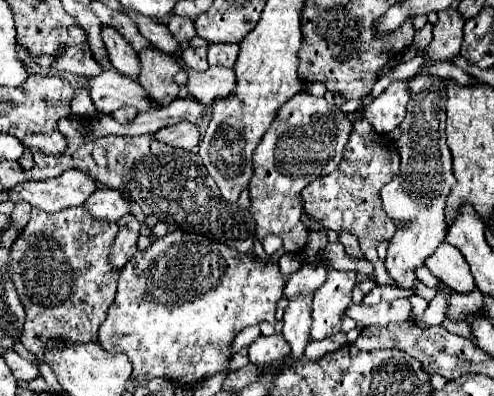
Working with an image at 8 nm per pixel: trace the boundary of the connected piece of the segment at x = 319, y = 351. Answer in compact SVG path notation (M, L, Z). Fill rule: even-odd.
M338 333L336 337L328 337L328 339L322 339L322 341L310 341L308 347L304 349L304 357L308 359L318 359L318 357L324 357L326 353L330 351L336 351L340 347L344 347L348 341L346 341L346 335L344 333Z

